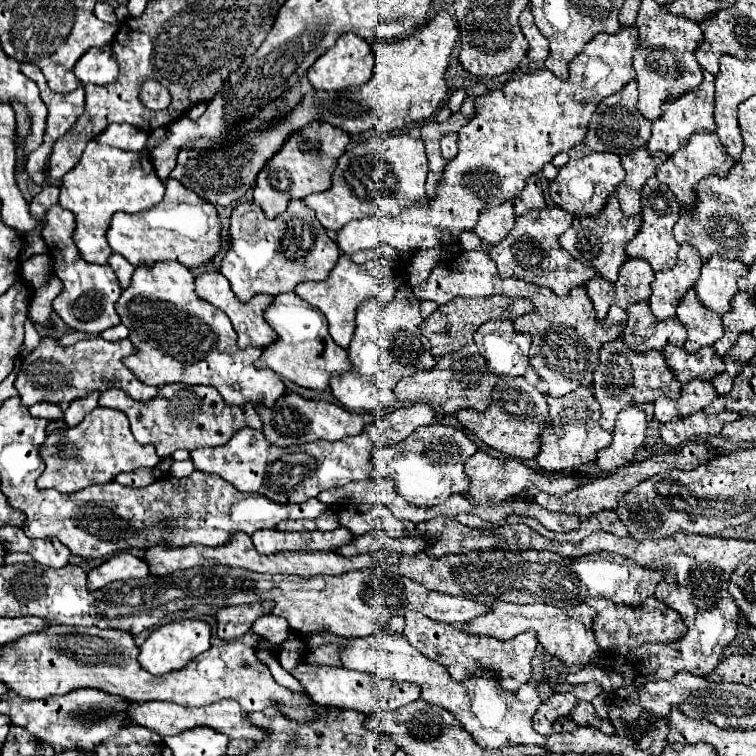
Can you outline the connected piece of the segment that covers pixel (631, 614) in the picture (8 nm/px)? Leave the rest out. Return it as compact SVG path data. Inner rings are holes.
M649 596L641 606L631 608L631 606L619 606L613 604L607 598L587 598L585 604L593 606L597 610L597 616L593 620L593 630L599 646L607 650L609 654L627 654L629 648L649 644L649 642L673 642L685 634L685 626L679 618L679 614L671 608L667 608L661 600L655 596Z

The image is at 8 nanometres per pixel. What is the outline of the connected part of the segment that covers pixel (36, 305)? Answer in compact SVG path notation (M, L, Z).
M51 274L49 280L37 288L33 292L33 298L31 298L31 304L27 308L27 318L31 322L35 322L37 326L53 326L51 322L51 312L53 312L53 300L59 296L59 292L63 292L63 282Z

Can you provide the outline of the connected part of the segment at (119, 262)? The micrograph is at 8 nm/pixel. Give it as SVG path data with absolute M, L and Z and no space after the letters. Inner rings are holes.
M113 254L113 256L109 258L109 266L111 266L113 272L117 274L121 290L125 290L125 288L129 286L129 282L131 282L131 274L133 274L135 266L133 266L131 262L127 262L127 260L125 260L123 256L119 256L119 254Z

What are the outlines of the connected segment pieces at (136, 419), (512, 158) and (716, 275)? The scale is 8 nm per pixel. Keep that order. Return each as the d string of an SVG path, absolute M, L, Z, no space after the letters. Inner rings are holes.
M167 384L159 390L159 398L151 400L151 402L135 402L131 400L123 390L107 390L99 396L99 406L103 408L113 408L113 410L121 410L123 414L127 414L129 424L131 424L131 432L137 438L137 442L141 444L153 444L157 448L157 454L163 456L171 456L175 450L185 448L185 450L197 450L203 446L221 446L225 444L237 430L249 426L249 428L261 428L261 420L255 412L255 408L251 404L243 404L243 406L227 406L225 400L219 396L219 392L211 386L183 386L183 384Z
M621 28L617 34L597 34L591 42L585 44L583 52L575 56L571 62L571 76L565 82L555 80L555 76L549 70L537 70L533 74L525 74L519 78L509 80L503 88L489 90L483 96L475 98L475 116L469 124L465 124L459 134L459 154L447 162L443 170L443 178L437 188L435 200L427 202L421 200L419 204L411 204L403 208L401 214L389 218L389 216L373 216L373 218L361 218L349 222L345 228L337 234L337 246L343 254L353 254L357 250L369 250L375 248L377 242L387 242L395 250L411 250L413 248L435 248L435 246L449 246L449 242L457 242L461 232L475 230L479 212L499 206L507 200L515 200L515 196L523 190L523 184L527 184L527 178L541 172L545 164L553 160L559 152L569 152L573 146L577 146L585 134L587 124L599 106L601 100L607 96L619 92L625 84L629 84L635 78L633 70L633 52L637 48L637 28Z
M711 256L701 266L701 276L693 290L705 308L723 316L731 310L731 300L737 294L737 278L747 276L747 272L749 268L741 262Z

